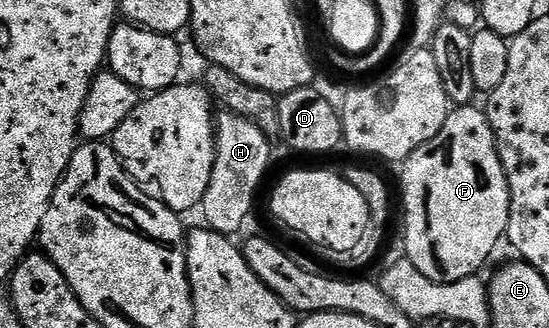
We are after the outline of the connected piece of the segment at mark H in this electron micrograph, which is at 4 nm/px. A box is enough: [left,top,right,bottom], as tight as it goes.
[202,111,272,235]

